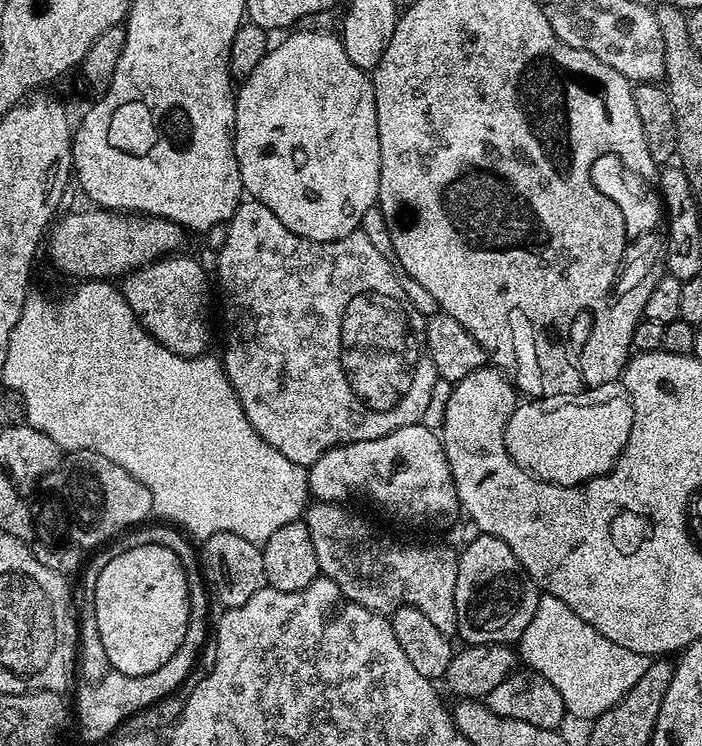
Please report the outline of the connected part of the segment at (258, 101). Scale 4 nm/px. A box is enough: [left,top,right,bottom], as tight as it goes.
[236,30,380,242]

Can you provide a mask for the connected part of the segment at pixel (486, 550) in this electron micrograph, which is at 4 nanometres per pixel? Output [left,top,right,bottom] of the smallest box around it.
[454,534,542,645]

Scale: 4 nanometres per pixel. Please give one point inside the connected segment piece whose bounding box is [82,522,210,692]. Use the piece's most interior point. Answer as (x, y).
(180, 664)

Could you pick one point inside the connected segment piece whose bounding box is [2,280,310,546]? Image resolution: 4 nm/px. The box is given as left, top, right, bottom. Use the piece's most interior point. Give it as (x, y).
(88, 373)

